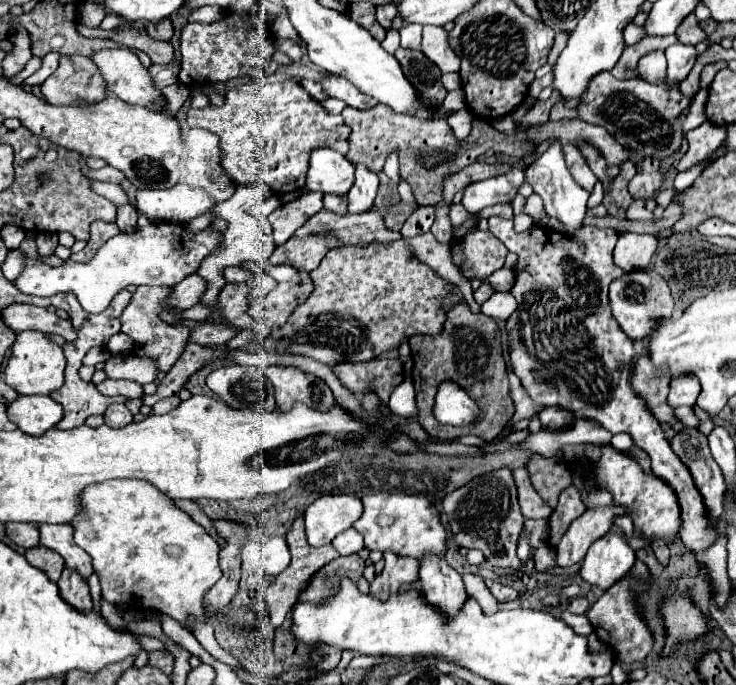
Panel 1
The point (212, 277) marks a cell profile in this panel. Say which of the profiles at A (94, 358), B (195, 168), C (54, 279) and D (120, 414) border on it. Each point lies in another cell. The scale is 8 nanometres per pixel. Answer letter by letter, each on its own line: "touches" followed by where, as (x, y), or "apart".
A: apart
B: touches (230, 196)
C: touches (213, 253)
D: apart

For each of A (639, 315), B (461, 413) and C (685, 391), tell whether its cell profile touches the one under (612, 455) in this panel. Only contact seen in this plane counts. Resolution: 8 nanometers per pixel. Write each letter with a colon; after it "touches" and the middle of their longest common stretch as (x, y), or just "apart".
A: apart
B: apart
C: apart

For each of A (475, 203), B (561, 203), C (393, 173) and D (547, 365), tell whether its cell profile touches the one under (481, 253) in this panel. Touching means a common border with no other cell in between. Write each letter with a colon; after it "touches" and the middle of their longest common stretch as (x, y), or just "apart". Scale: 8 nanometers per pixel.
A: apart
B: apart
C: apart
D: touches (499, 239)

